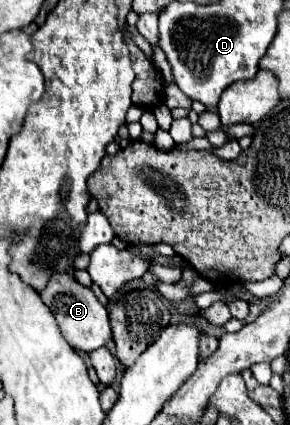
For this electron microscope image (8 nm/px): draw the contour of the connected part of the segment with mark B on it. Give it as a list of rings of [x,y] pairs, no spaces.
[[[53,274],[47,288],[41,292],[41,300],[45,302],[45,306],[51,308],[65,340],[77,352],[93,352],[113,340],[105,306],[101,306],[99,300],[95,298],[95,294],[91,292],[91,288],[81,286],[73,278],[73,274]]]

